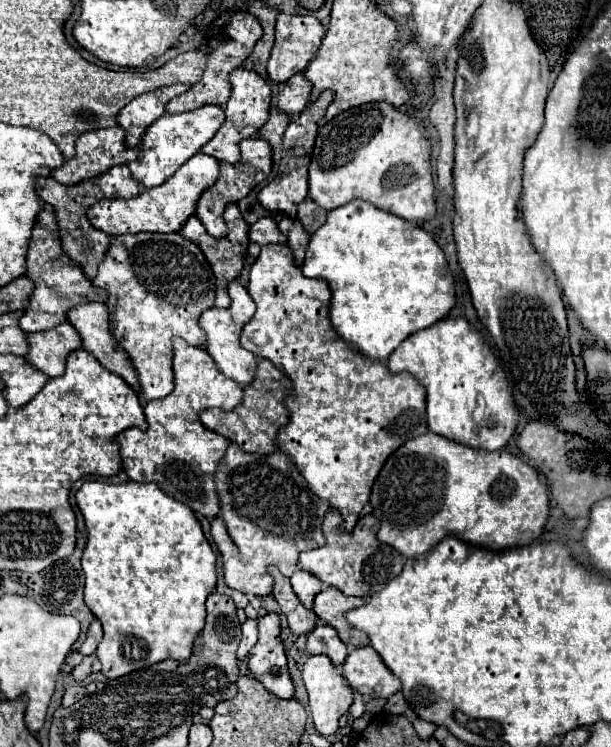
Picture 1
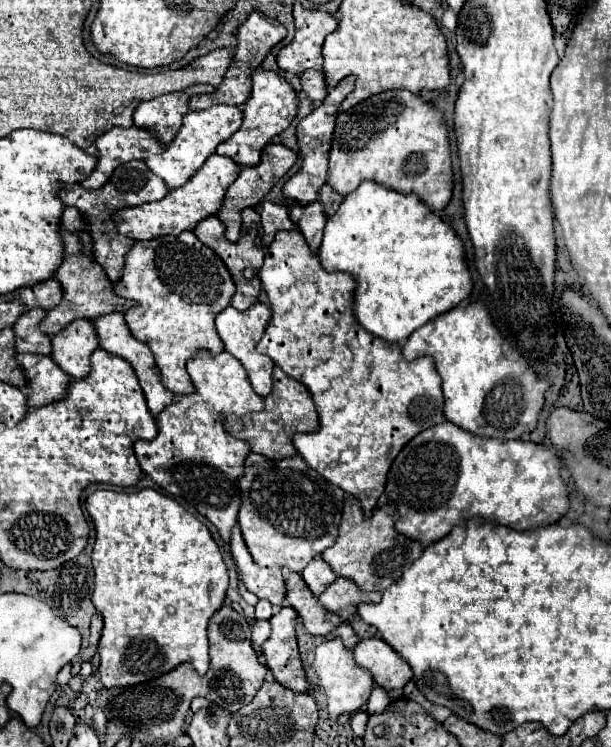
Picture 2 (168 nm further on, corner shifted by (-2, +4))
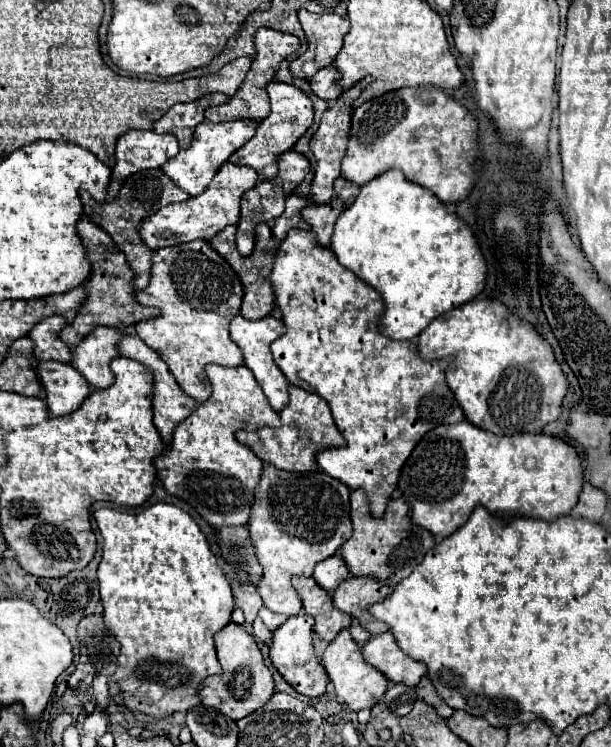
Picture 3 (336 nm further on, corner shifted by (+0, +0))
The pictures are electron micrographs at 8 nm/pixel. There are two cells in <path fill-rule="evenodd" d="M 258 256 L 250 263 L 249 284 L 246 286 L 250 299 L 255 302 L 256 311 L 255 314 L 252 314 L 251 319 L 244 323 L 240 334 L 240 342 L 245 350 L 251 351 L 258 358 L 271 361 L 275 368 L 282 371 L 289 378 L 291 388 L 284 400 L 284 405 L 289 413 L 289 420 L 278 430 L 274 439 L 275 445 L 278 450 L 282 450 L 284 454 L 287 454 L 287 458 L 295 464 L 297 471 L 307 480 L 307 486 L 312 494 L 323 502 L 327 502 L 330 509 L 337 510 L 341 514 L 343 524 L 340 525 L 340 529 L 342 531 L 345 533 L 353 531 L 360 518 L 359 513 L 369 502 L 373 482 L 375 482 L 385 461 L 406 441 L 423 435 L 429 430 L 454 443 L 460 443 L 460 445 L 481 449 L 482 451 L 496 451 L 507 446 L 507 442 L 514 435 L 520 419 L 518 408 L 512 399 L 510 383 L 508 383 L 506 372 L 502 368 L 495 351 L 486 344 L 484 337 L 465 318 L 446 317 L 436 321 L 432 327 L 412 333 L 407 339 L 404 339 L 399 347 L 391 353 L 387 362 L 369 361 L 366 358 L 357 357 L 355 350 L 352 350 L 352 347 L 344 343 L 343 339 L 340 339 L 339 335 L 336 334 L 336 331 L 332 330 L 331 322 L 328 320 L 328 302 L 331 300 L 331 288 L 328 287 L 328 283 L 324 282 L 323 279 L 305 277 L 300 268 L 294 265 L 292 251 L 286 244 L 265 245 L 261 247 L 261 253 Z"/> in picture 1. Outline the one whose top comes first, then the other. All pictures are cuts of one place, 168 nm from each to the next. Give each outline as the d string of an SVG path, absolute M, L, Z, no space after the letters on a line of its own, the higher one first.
M286 244L265 245L258 256L250 263L249 284L246 286L256 311L242 327L241 345L256 357L271 361L289 378L291 388L284 400L289 420L278 430L275 445L295 464L312 494L341 514L343 524L340 529L351 533L358 523L359 513L369 502L373 482L388 457L406 441L428 431L426 392L411 374L391 374L386 362L357 357L355 350L339 338L328 320L331 288L323 279L305 277L294 265L292 251Z
M462 317L443 318L404 339L387 359L391 374L407 372L426 392L427 430L454 443L496 451L505 448L520 419L504 368L484 337Z

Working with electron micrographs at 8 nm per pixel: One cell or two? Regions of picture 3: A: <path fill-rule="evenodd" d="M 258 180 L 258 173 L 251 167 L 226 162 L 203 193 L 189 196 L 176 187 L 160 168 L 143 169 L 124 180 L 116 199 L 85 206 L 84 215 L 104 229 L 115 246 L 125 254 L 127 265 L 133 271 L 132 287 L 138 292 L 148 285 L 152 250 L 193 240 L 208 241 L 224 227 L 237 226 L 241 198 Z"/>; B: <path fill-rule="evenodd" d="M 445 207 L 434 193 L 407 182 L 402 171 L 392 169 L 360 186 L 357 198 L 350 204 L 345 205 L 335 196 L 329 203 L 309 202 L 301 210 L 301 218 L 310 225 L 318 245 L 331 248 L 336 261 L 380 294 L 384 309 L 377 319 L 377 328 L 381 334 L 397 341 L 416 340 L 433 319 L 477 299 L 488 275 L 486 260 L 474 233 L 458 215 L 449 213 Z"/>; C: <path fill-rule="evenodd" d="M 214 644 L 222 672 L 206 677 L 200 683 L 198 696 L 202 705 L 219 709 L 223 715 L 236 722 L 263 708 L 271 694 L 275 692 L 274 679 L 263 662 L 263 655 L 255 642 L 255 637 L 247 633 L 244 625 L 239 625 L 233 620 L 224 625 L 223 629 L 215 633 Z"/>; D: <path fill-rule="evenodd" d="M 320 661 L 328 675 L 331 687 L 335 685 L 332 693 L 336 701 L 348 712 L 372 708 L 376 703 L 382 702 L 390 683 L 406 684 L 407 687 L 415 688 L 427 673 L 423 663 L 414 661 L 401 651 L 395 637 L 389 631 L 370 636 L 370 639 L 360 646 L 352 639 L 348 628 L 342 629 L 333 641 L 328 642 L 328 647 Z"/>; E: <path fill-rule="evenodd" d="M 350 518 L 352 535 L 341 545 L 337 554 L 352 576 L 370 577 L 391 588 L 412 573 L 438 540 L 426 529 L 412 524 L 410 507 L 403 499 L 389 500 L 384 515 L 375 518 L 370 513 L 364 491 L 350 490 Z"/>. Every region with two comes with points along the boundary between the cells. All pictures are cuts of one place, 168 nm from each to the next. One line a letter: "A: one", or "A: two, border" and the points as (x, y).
A: two, border (189, 198), (168, 203), (138, 224), (139, 237), (151, 250)
B: two, border (345, 205), (334, 221), (329, 241), (330, 247)
C: one
D: two, border (362, 646), (360, 649), (362, 658), (368, 664), (374, 666), (390, 682)
E: one

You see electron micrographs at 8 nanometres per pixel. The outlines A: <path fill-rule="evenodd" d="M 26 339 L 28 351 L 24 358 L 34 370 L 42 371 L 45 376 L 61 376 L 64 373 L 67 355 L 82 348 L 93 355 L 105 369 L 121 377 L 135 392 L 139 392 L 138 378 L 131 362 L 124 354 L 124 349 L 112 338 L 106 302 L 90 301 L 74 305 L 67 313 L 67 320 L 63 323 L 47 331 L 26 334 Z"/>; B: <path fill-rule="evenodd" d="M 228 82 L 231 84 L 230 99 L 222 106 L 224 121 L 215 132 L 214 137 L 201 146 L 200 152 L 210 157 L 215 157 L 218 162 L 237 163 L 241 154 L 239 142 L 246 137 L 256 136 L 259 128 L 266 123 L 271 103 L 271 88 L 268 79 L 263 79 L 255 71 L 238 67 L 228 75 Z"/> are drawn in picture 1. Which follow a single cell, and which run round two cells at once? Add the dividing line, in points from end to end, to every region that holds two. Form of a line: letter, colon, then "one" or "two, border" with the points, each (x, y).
A: two, border (67, 320), (80, 336), (82, 347)
B: one

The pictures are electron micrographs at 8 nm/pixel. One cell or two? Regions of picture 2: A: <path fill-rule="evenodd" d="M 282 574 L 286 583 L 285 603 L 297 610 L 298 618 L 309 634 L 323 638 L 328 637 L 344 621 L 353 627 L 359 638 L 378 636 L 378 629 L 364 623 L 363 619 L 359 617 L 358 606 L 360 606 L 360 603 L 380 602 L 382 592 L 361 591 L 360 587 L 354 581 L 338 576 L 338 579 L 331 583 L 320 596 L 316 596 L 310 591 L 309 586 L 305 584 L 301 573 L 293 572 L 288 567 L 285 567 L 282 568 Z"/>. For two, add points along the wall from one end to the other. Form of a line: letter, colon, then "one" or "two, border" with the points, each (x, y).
A: two, border (318, 596), (320, 603), (335, 613), (342, 621)

